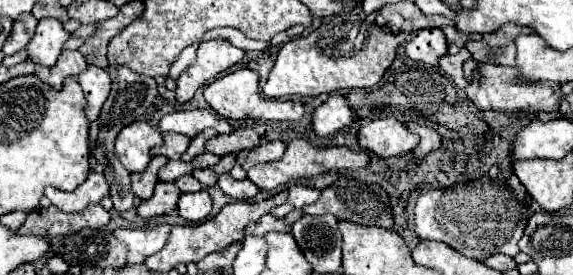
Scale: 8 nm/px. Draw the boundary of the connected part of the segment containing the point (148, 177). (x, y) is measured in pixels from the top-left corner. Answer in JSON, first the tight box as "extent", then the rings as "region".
{"extent":[132,157,168,199],"region":[[[154,157],[144,173],[132,175],[132,191],[138,199],[150,199],[154,193],[154,185],[158,183],[158,169],[168,163],[166,157]]]}

